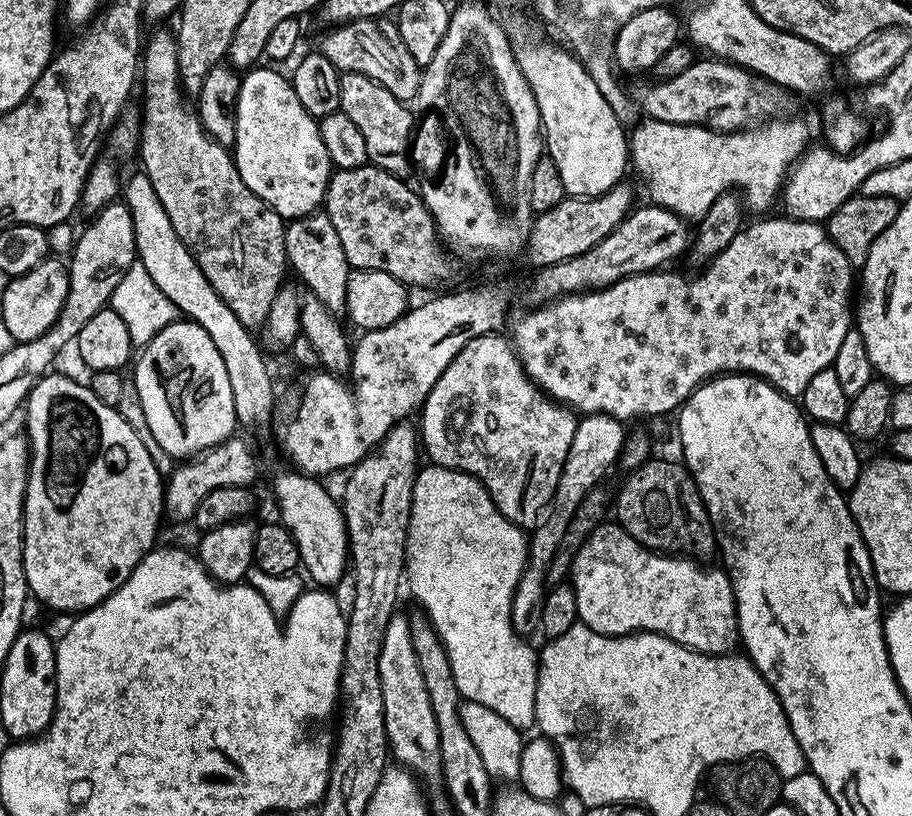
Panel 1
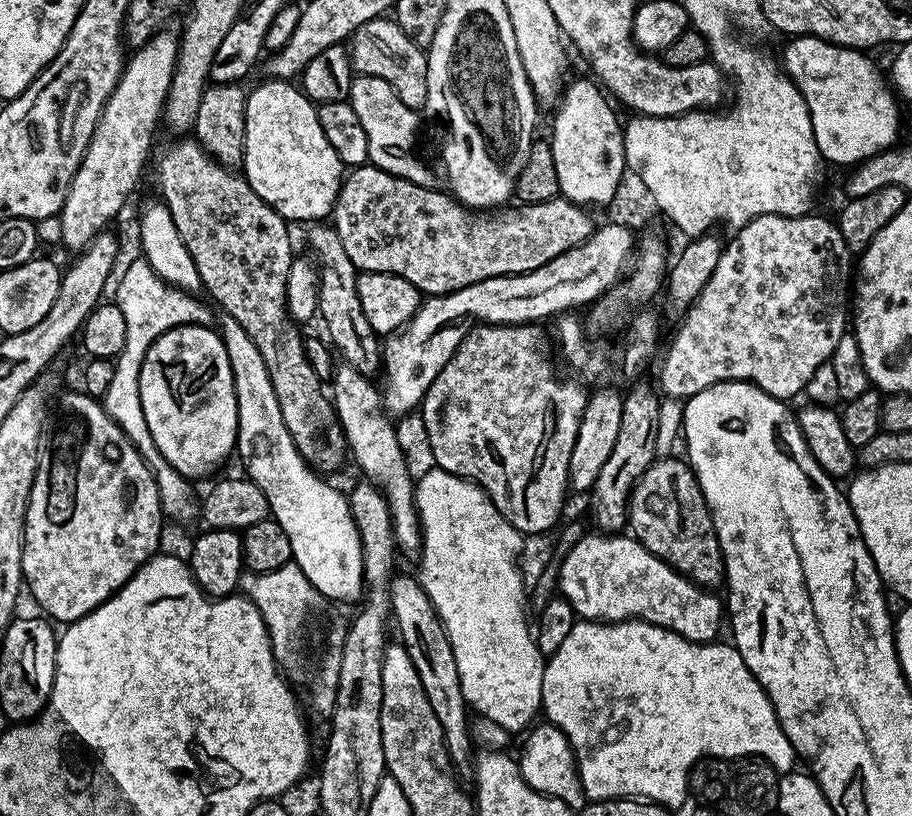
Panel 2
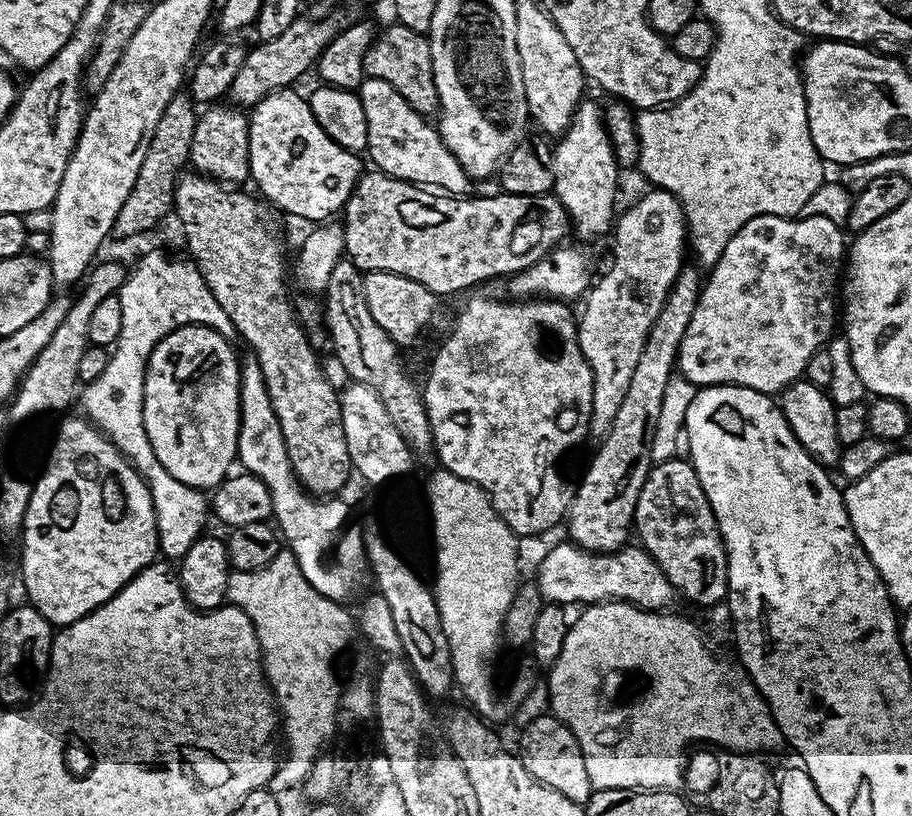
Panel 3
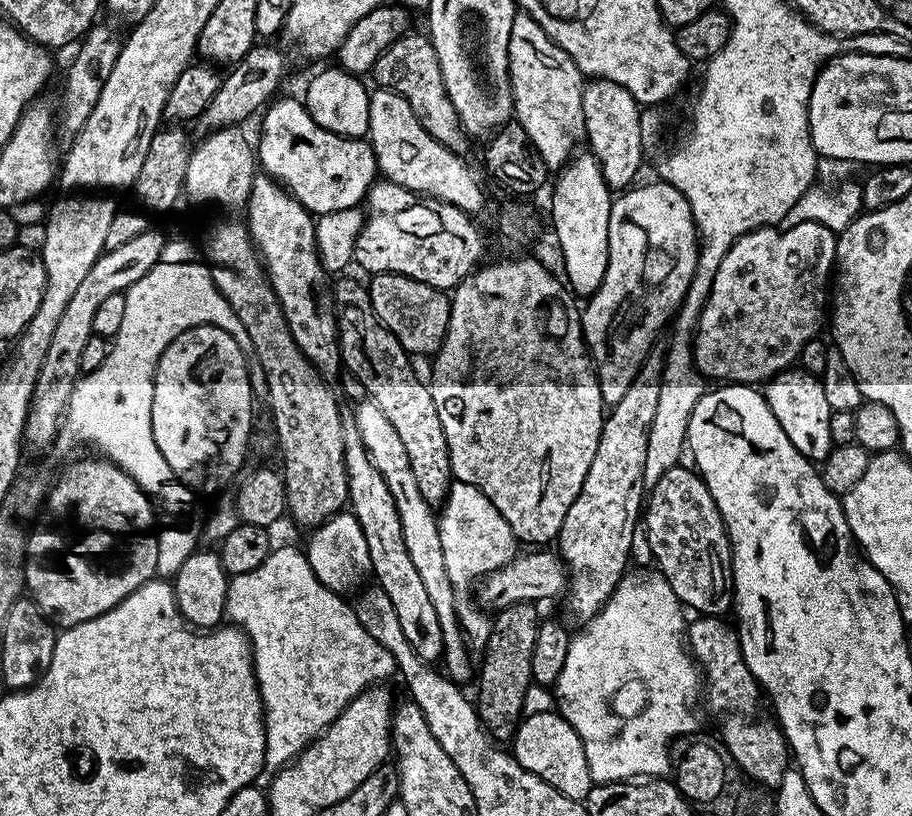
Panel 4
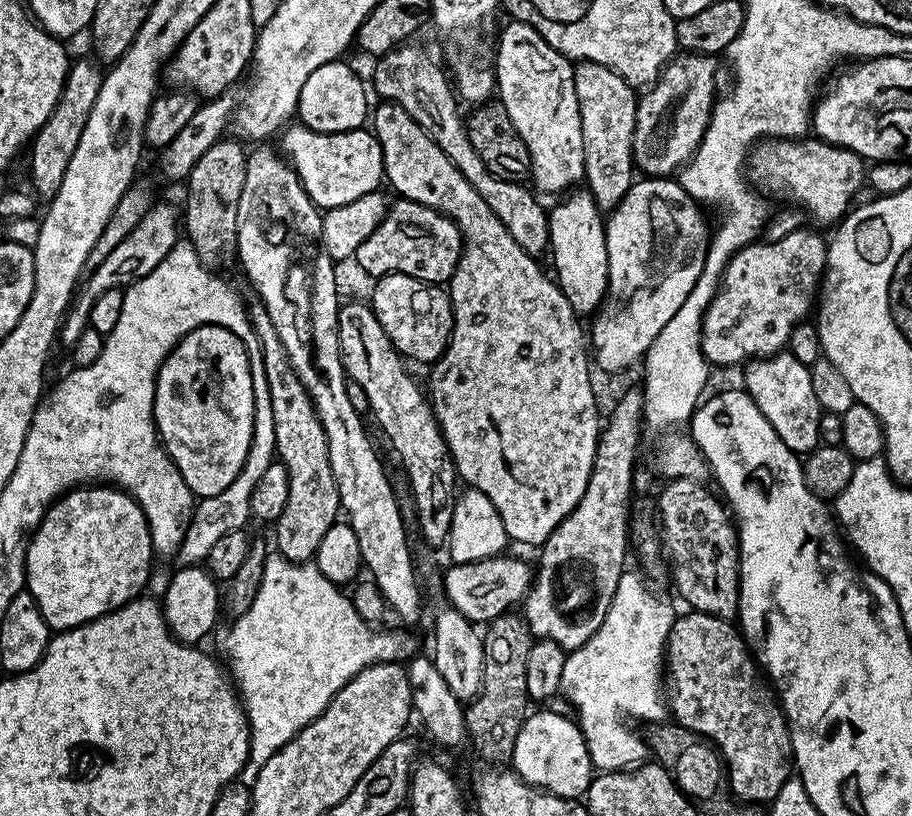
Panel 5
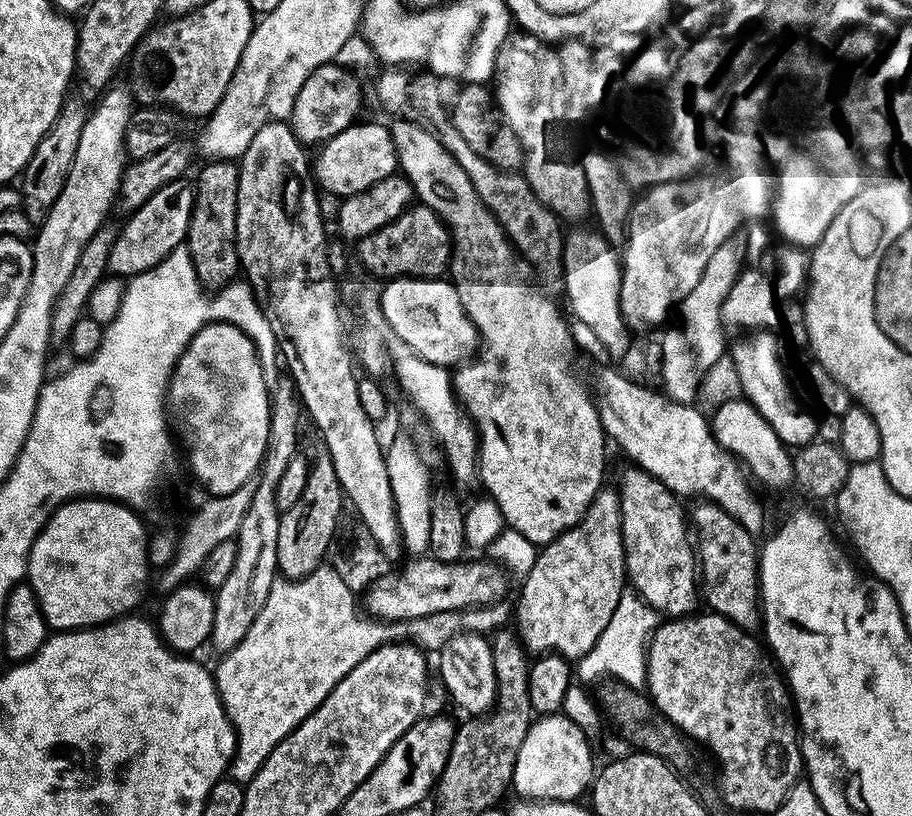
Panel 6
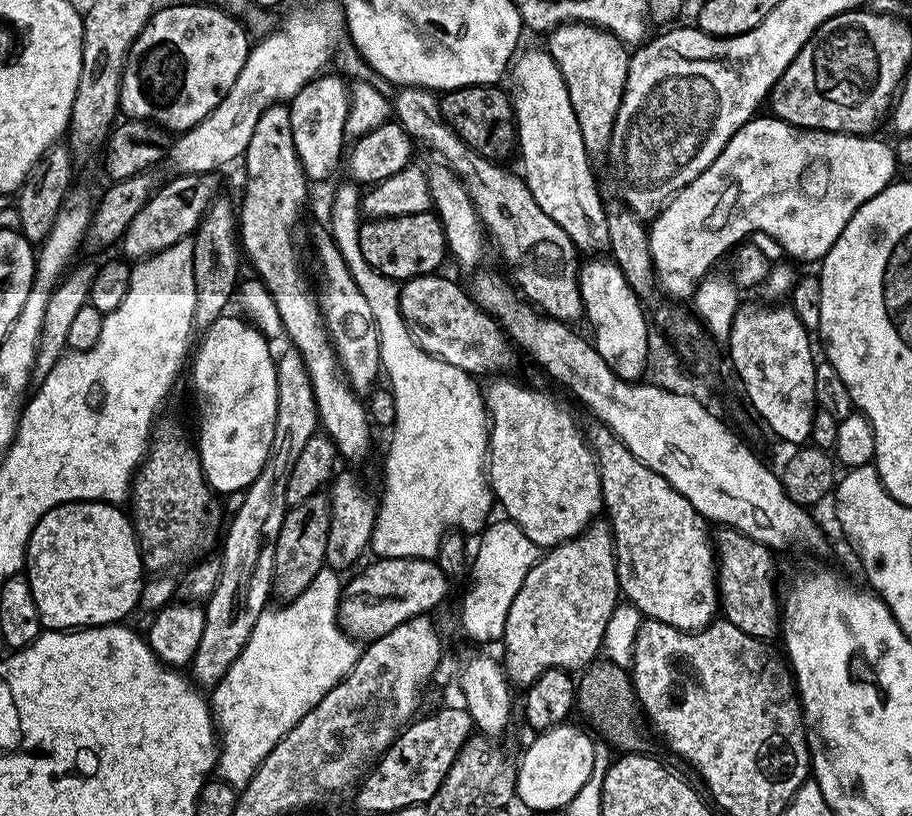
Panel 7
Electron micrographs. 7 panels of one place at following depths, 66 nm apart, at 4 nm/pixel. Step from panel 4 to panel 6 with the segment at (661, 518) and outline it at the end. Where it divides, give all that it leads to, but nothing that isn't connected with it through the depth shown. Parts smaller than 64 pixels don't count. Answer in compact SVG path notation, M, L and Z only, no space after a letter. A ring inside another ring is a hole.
M711 502L697 503L697 508L690 512L690 524L694 529L694 551L698 561L698 588L702 600L709 604L711 611L724 616L731 624L737 624L744 631L752 632L761 623L758 603L758 544L753 533L746 531L726 510Z

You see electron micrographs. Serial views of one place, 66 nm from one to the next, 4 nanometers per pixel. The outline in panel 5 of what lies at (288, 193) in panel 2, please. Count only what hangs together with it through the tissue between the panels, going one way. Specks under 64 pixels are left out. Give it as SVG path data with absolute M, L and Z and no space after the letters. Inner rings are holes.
M296 122L283 132L279 147L296 169L306 194L317 208L346 206L346 202L354 202L354 198L362 198L362 194L370 194L381 187L380 180L382 184L385 179L384 155L375 131L363 127L349 132L315 132Z

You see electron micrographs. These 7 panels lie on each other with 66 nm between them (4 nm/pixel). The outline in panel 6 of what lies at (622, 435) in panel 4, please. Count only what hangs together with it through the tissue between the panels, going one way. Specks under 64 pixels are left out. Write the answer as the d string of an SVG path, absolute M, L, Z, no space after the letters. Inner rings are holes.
M601 487L586 514L573 528L543 545L528 576L523 577L520 597L514 603L514 632L529 653L555 654L569 662L578 662L602 638L602 630L614 618L620 597L626 591L624 543L620 533L620 493L615 487Z

